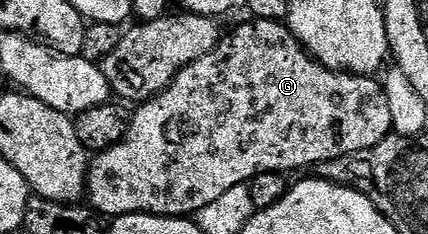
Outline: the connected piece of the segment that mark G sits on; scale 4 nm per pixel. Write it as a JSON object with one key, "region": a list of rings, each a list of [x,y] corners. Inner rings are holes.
{"region":[[[256,18],[251,23],[243,23],[236,29],[232,35],[224,34],[219,40],[219,44],[214,47],[209,53],[205,53],[205,57],[201,57],[197,61],[193,61],[189,66],[181,71],[165,90],[160,95],[155,95],[152,99],[146,100],[134,108],[131,124],[125,133],[125,137],[120,143],[109,148],[107,151],[100,151],[90,160],[87,169],[87,189],[85,192],[86,198],[89,200],[90,206],[94,207],[101,215],[108,217],[118,217],[121,215],[165,215],[168,217],[193,217],[198,211],[205,209],[207,205],[212,205],[213,201],[217,201],[219,197],[228,193],[229,189],[234,186],[241,186],[243,184],[250,184],[252,179],[257,178],[261,173],[269,173],[270,171],[278,171],[280,173],[292,173],[291,171],[299,171],[302,167],[311,167],[311,169],[318,168],[321,163],[328,163],[337,157],[345,157],[349,153],[361,153],[361,149],[373,149],[373,145],[377,145],[381,141],[385,141],[387,135],[392,134],[393,118],[389,111],[389,101],[386,100],[386,93],[384,91],[384,84],[378,78],[369,75],[350,75],[347,71],[334,71],[325,65],[321,65],[312,57],[308,51],[304,51],[302,45],[299,43],[299,38],[291,32],[290,27],[286,22],[279,22],[277,20],[265,20]]]}

